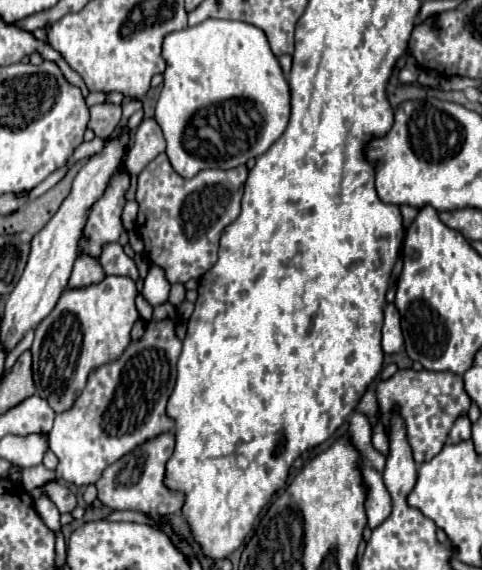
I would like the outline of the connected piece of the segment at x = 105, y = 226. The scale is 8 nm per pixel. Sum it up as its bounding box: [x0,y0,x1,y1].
[79,150,131,260]

